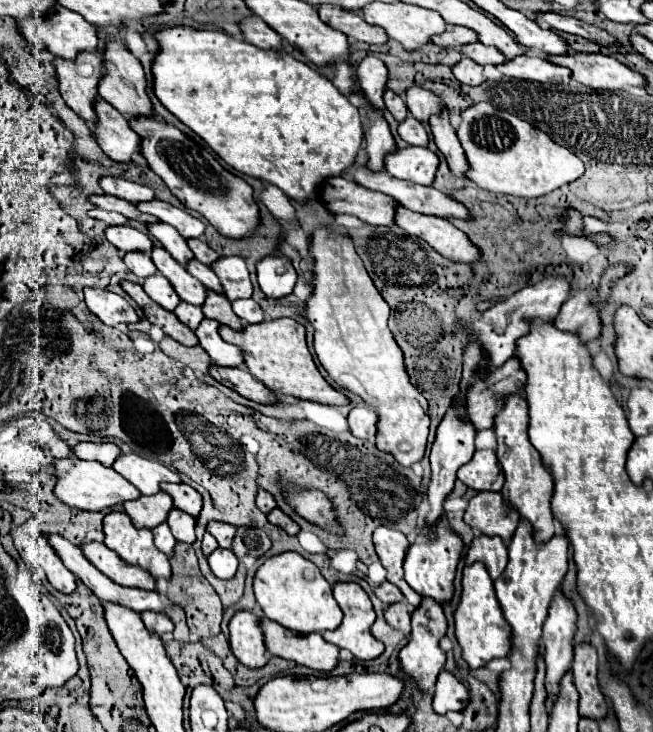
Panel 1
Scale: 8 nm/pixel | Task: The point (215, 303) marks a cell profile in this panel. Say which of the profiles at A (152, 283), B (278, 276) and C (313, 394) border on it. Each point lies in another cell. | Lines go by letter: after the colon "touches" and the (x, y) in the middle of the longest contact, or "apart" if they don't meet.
A: apart
B: apart
C: touches (231, 327)

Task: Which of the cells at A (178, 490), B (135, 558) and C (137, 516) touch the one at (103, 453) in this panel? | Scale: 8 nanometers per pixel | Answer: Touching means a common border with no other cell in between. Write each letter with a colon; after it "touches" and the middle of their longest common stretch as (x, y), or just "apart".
A: apart
B: apart
C: apart

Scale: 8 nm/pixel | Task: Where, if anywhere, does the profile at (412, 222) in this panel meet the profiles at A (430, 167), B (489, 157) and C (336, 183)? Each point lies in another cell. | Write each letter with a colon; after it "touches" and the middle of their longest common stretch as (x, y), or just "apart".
A: apart
B: apart
C: touches (394, 214)

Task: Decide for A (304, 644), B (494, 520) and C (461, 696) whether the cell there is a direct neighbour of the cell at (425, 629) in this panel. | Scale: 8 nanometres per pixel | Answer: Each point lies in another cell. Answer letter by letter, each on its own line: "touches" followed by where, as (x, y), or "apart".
A: apart
B: apart
C: touches (436, 676)

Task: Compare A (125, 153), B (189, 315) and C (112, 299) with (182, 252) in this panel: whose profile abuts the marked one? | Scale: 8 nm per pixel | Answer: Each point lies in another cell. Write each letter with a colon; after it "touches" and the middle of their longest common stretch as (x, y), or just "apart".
A: apart
B: apart
C: apart

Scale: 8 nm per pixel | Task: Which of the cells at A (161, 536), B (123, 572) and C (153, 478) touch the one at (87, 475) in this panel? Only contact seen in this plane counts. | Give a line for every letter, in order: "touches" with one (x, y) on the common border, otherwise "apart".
A: apart
B: apart
C: touches (126, 479)

